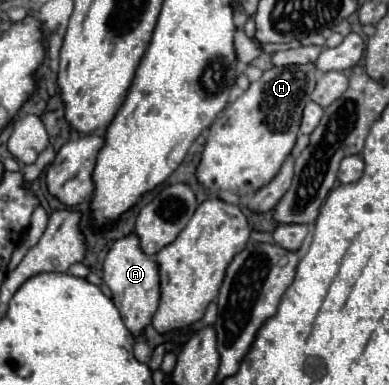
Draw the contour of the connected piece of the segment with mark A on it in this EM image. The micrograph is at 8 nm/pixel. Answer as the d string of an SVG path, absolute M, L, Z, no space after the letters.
M132 232L120 240L116 240L104 260L104 268L102 268L102 276L106 286L112 290L114 294L114 304L122 314L122 320L126 324L126 328L138 336L144 332L144 328L152 322L152 316L158 308L158 300L160 300L160 278L158 278L158 264L154 262L152 256L148 256L146 252L142 252L140 248L140 240L138 234Z

